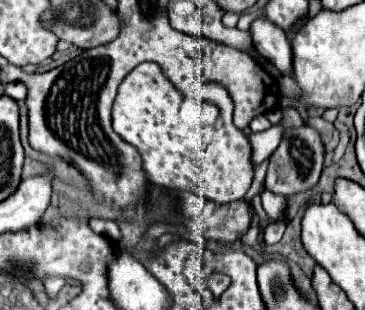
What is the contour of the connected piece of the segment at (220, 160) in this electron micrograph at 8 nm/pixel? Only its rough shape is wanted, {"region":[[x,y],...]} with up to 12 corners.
{"region":[[156,62],[120,84],[114,130],[138,148],[152,185],[214,202],[242,198],[254,162],[222,112],[190,126]]}

